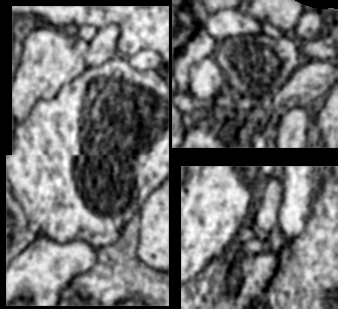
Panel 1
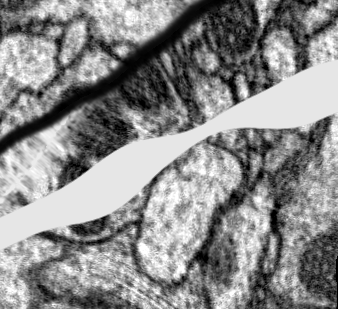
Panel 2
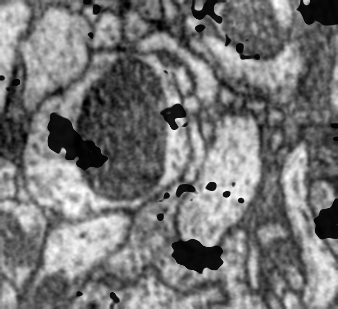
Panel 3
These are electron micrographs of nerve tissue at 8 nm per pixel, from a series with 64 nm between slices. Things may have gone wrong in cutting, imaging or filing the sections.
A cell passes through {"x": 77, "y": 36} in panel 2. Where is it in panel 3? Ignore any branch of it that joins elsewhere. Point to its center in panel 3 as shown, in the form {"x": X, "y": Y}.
{"x": 108, "y": 31}

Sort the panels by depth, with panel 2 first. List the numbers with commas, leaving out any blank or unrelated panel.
2, 1, 3

